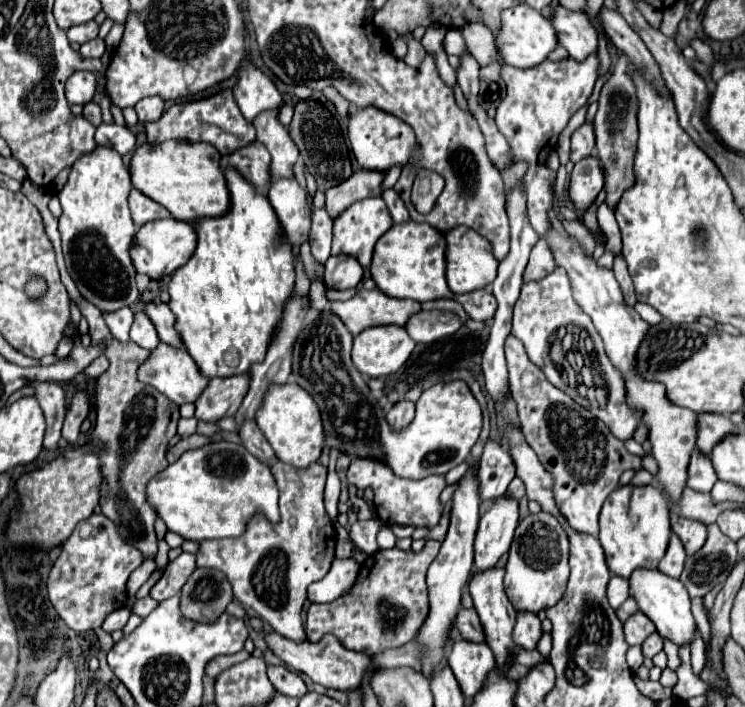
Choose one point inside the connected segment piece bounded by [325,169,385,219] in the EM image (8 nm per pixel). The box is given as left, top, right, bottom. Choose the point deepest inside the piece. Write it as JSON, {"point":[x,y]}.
{"point":[365,184]}

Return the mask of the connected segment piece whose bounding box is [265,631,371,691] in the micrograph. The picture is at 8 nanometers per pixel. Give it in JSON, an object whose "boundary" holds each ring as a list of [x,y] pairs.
{"boundary":[[[271,631],[265,635],[265,643],[267,647],[279,657],[283,659],[291,669],[299,671],[299,673],[305,673],[313,683],[319,683],[323,687],[331,687],[331,689],[341,689],[341,691],[347,691],[347,689],[359,689],[361,685],[361,677],[365,673],[365,669],[371,665],[369,661],[369,655],[363,655],[359,651],[351,651],[351,649],[345,649],[339,639],[335,639],[335,635],[325,635],[321,639],[321,643],[311,643],[311,641],[305,641],[305,643],[295,643],[291,639],[283,639],[277,631]]]}

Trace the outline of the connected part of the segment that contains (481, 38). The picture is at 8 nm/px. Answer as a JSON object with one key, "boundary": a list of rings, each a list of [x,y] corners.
{"boundary":[[[471,23],[460,28],[460,31],[469,51],[475,53],[479,65],[485,67],[487,63],[493,63],[497,59],[495,37],[487,27],[483,27],[481,23]]]}

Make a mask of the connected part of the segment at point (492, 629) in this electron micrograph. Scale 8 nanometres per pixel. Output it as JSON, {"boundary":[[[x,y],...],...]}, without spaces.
{"boundary":[[[489,569],[489,571],[483,571],[483,573],[477,573],[471,583],[469,583],[469,591],[471,591],[471,597],[473,597],[473,607],[481,619],[481,625],[483,625],[483,631],[485,631],[485,643],[491,647],[495,659],[497,659],[497,667],[505,667],[511,663],[511,657],[515,657],[515,663],[519,665],[525,665],[525,667],[531,667],[533,663],[541,661],[541,653],[537,655],[535,649],[531,651],[525,651],[523,647],[519,647],[513,639],[511,639],[511,631],[513,631],[513,625],[515,625],[515,609],[511,607],[505,591],[503,591],[503,569]]]}

